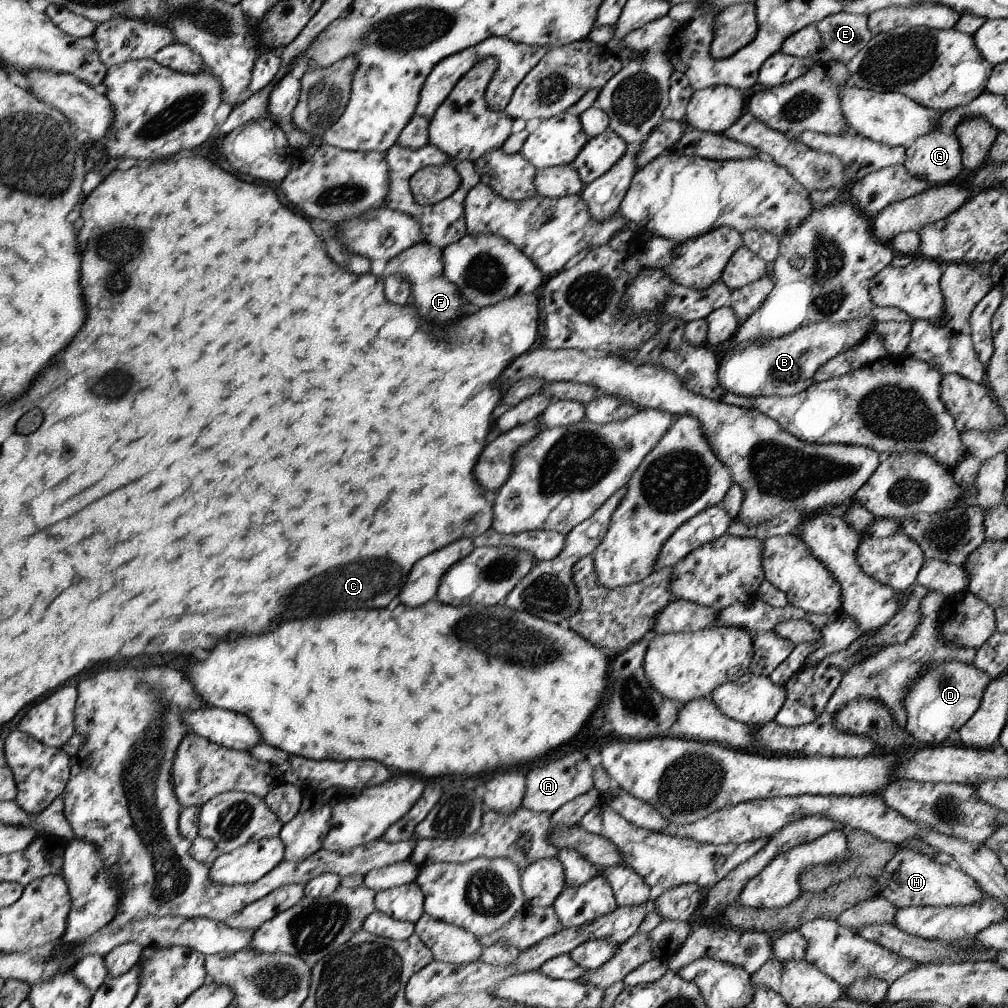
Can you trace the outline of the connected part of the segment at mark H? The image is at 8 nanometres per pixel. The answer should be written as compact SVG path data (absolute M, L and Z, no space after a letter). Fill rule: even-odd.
M898 847L895 857L884 867L883 873L878 878L880 885L880 896L889 900L897 909L902 907L965 907L980 903L985 897L983 890L976 884L976 881L968 876L962 869L954 863L943 865L930 856Z

